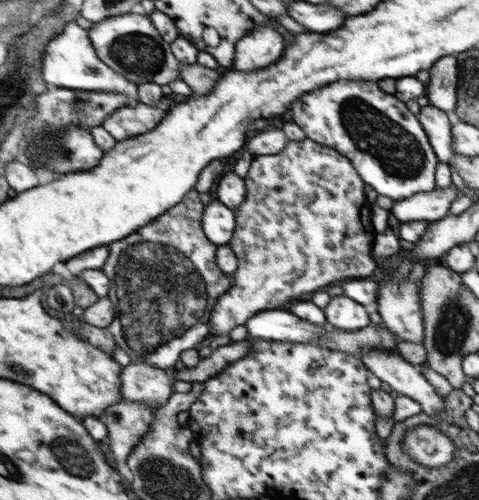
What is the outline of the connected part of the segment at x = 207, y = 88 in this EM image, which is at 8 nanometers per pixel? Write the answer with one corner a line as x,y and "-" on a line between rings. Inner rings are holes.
198,62
181,66
181,78
195,95
209,96
217,89
225,72
226,69
221,66
218,69
210,69

